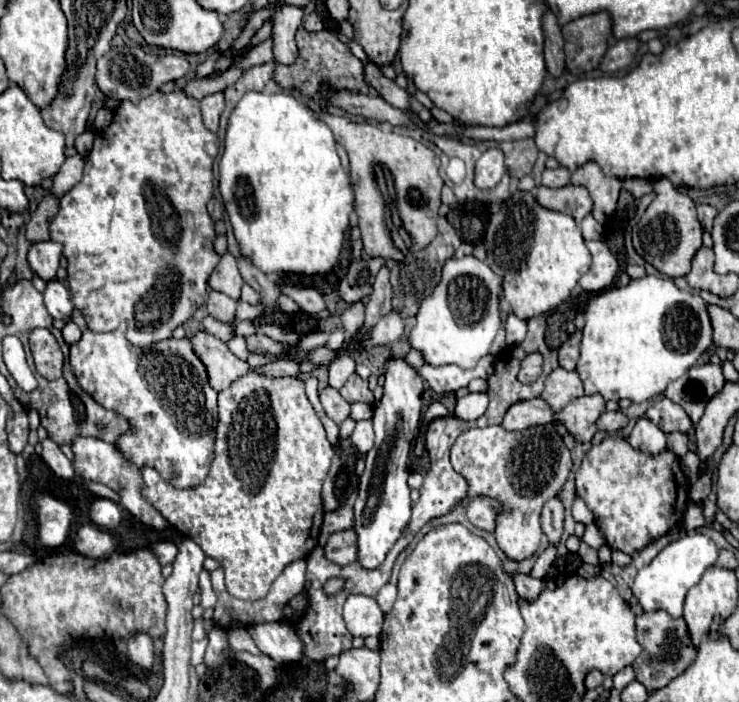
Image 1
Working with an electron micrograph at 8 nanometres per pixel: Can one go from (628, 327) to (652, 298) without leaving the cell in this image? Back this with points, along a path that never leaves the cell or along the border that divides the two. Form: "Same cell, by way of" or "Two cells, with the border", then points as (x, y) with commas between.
Same cell, by way of (635, 315)

